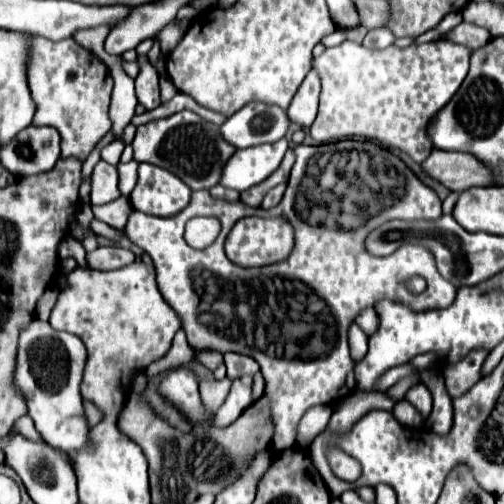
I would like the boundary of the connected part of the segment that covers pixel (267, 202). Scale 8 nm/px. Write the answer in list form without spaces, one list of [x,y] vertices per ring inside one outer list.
[[[277,184],[275,188],[271,188],[265,194],[265,198],[261,202],[261,208],[273,208],[273,206],[277,206],[281,202],[281,198],[283,198],[283,192],[285,192],[285,184]]]

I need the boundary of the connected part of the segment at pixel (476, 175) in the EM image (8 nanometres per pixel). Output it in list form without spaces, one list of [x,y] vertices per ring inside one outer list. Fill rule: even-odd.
[[[433,148],[429,158],[421,162],[421,168],[433,180],[441,182],[445,188],[455,192],[461,192],[471,186],[493,184],[489,170],[481,162],[477,162],[471,154],[465,152],[445,152]]]

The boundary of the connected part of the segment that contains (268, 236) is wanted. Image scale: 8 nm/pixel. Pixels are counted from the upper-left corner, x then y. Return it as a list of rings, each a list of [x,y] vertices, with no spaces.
[[[257,216],[243,218],[235,224],[235,228],[229,232],[225,242],[227,256],[243,268],[281,262],[289,256],[291,248],[293,248],[293,230],[285,218],[257,218]]]

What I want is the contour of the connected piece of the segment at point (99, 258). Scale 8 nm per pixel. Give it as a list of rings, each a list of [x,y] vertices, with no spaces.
[[[99,246],[95,252],[87,254],[87,264],[89,268],[95,270],[117,270],[133,262],[135,262],[135,254],[119,246]]]

